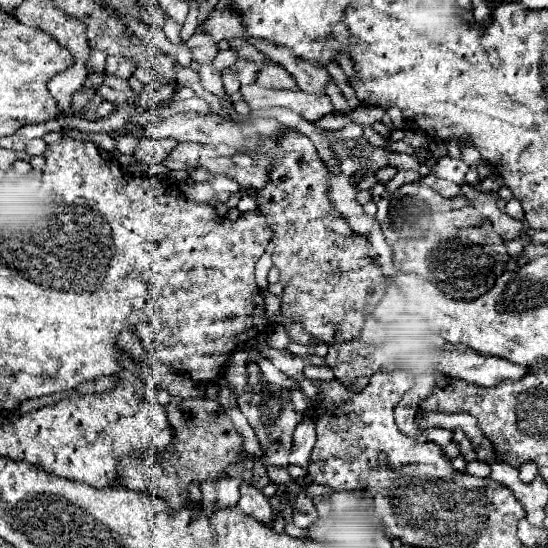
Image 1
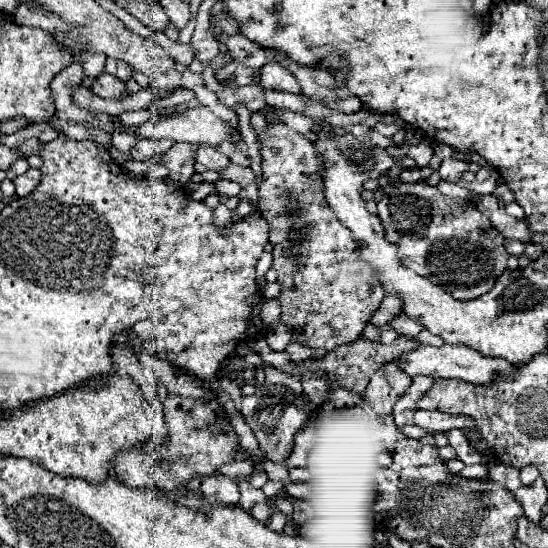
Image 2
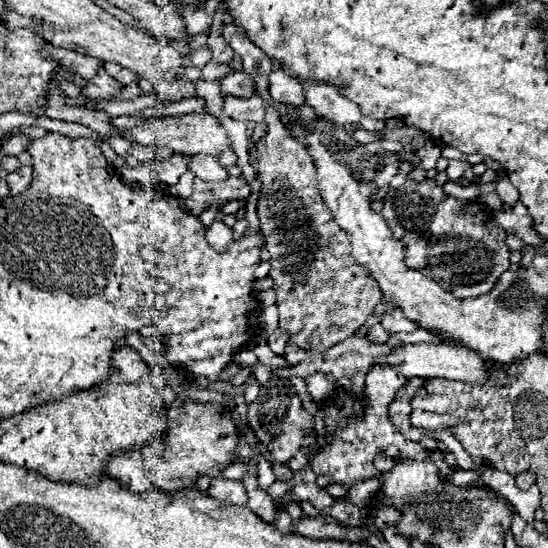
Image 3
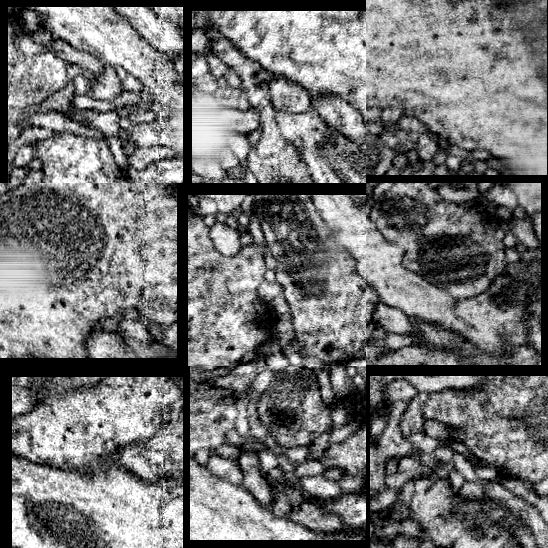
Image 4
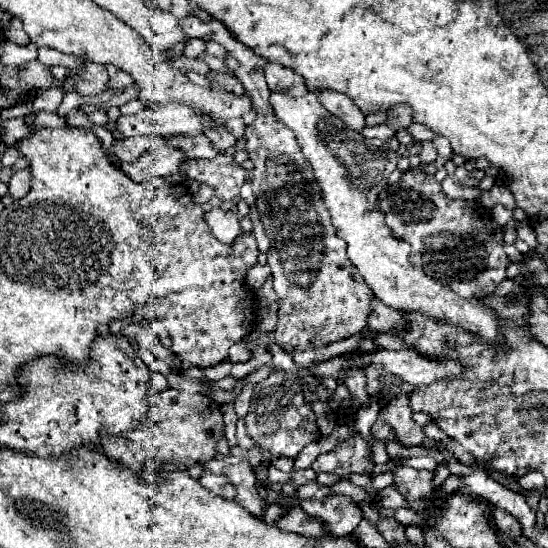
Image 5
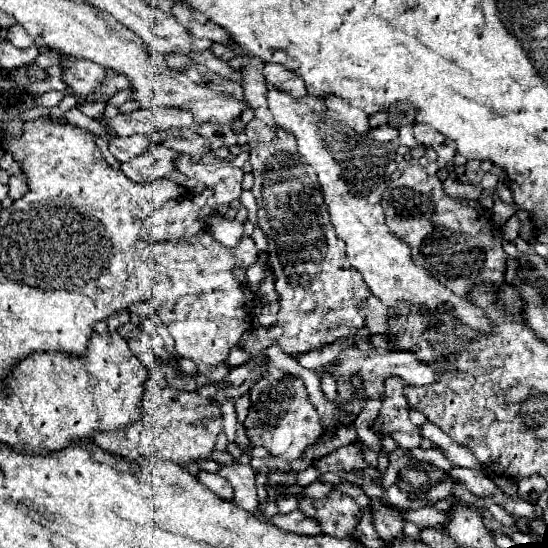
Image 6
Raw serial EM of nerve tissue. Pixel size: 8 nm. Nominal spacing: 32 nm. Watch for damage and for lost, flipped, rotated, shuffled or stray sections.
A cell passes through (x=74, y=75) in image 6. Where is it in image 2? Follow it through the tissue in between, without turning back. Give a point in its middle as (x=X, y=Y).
(x=108, y=87)

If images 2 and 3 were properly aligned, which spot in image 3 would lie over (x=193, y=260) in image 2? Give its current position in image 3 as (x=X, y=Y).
(x=192, y=273)

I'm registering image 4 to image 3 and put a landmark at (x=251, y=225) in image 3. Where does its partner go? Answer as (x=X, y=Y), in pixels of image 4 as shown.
(x=255, y=229)

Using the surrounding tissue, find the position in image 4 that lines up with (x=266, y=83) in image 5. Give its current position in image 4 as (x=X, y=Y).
(x=271, y=100)

